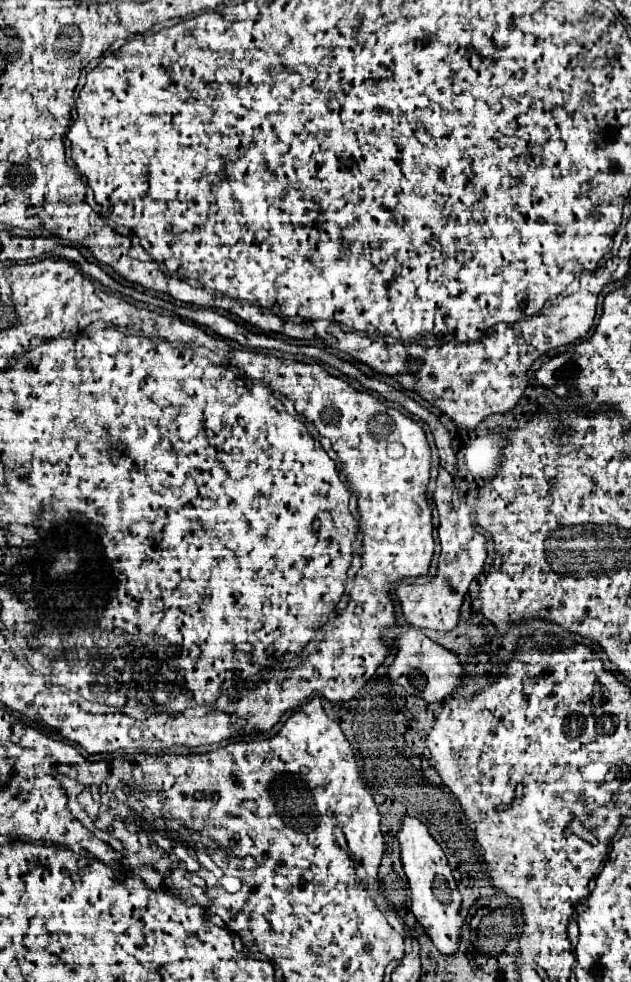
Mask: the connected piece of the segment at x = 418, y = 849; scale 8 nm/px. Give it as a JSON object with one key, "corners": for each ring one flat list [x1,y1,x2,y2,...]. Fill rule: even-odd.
{"corners":[[403,816,401,830,399,830,397,838,401,842,401,862,403,862,405,874,409,878,409,890,411,890,411,900,413,900,411,910,413,910,417,922,427,932,427,936,437,946,437,950,441,954,445,954,445,956,453,956,457,952,457,948,459,948,459,942,461,942,461,926,463,926,463,920,459,916,461,894,457,890,455,878,453,878,451,868,447,864,445,852,431,838,431,834,427,832,427,826,423,826,417,818,411,818,411,816],[437,878,441,878,441,880,447,882,447,886,451,890,451,902,441,902,433,894,433,880,437,880]]}

